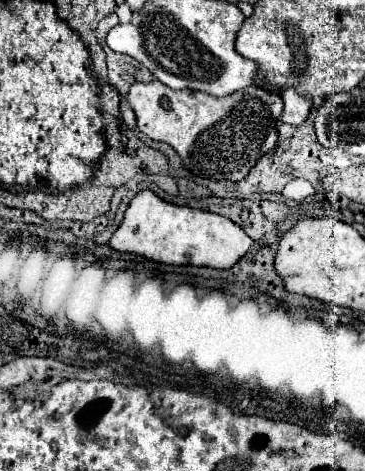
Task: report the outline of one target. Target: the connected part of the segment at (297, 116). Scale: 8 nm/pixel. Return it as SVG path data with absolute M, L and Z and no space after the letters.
M293 88L283 90L281 98L283 98L283 104L285 104L285 108L283 108L283 116L281 116L281 122L291 124L291 126L301 126L301 124L307 120L307 116L309 116L311 100L299 96Z

